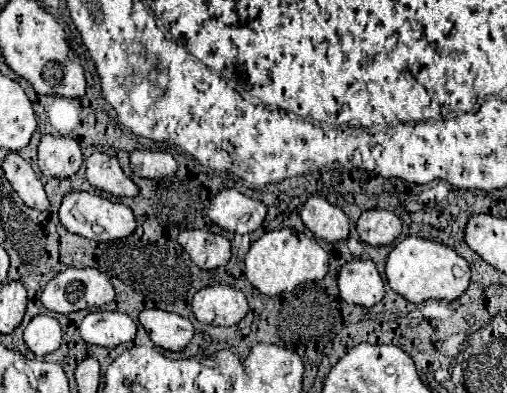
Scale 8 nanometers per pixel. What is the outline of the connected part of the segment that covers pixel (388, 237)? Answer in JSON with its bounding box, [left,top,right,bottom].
[356,210,402,246]

